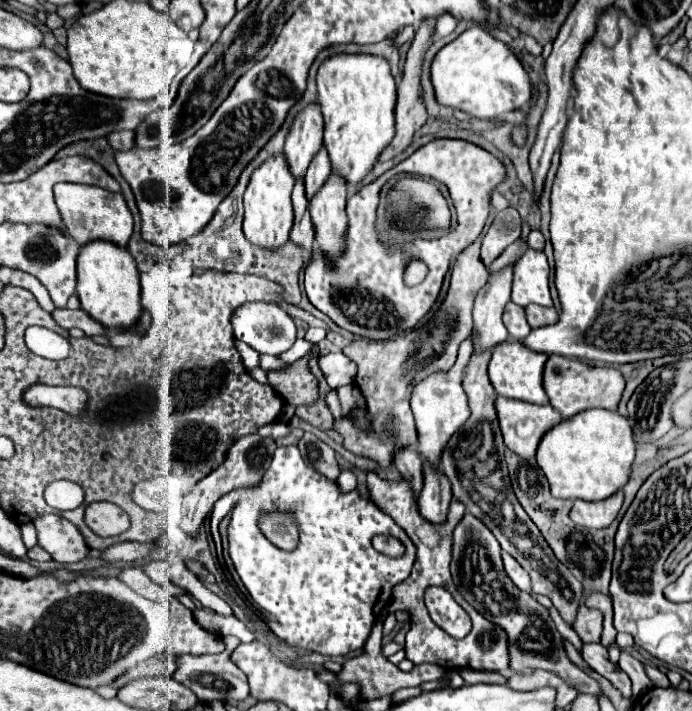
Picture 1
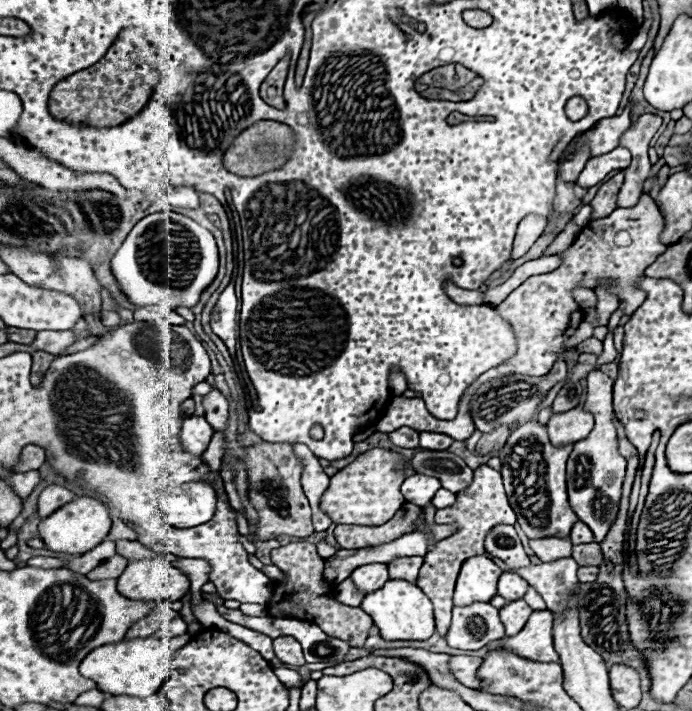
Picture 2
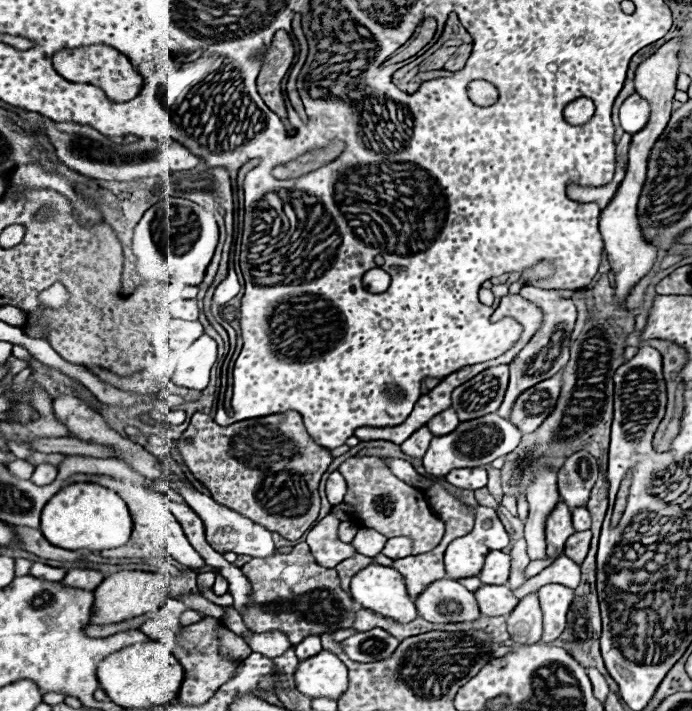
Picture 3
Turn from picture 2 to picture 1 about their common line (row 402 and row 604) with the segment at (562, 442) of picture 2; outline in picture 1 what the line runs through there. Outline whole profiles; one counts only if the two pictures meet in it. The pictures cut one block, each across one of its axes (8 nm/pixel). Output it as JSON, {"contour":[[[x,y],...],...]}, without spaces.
{"contour":[[[580,604],[576,620],[572,622],[572,628],[576,630],[582,642],[598,642],[602,632],[602,612]]]}

